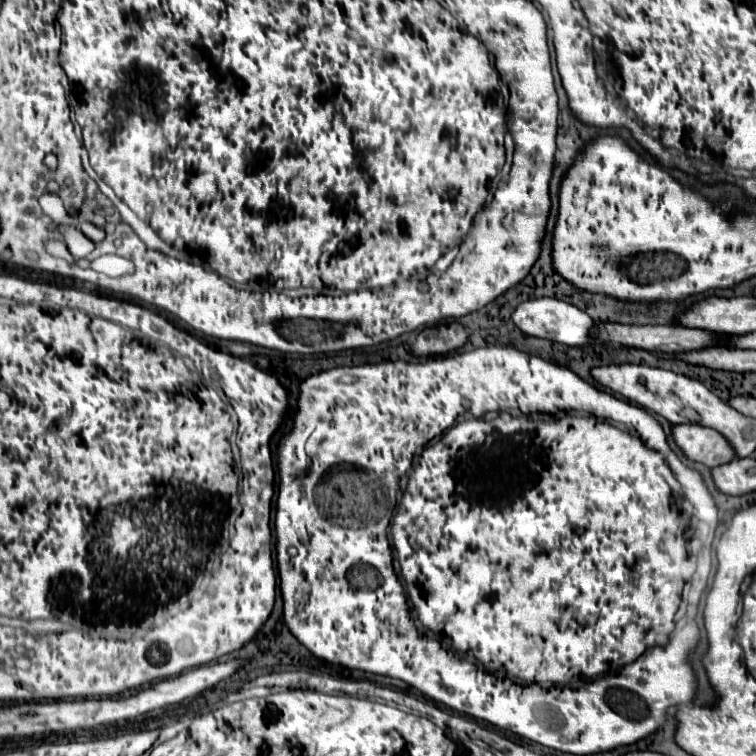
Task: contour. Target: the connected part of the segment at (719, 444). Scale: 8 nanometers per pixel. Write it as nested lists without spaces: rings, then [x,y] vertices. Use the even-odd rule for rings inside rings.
[[[700,424],[674,426],[674,440],[692,462],[702,462],[708,468],[716,468],[736,458],[732,444],[716,430]]]

